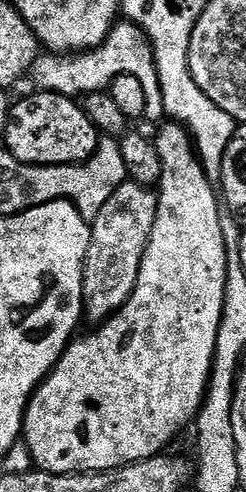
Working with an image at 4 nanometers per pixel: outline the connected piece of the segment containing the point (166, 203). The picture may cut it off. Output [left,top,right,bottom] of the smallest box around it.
[25,123,229,473]

